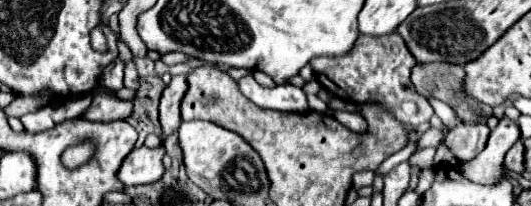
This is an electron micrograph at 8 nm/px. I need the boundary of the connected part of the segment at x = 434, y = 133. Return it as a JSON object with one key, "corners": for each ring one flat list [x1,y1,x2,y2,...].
{"corners":[[431,127,429,131,425,131,425,133,419,137,419,141,417,141,417,149,415,149,415,151,425,149,425,147,437,147,437,145,441,143,441,139,443,139,443,133]]}

